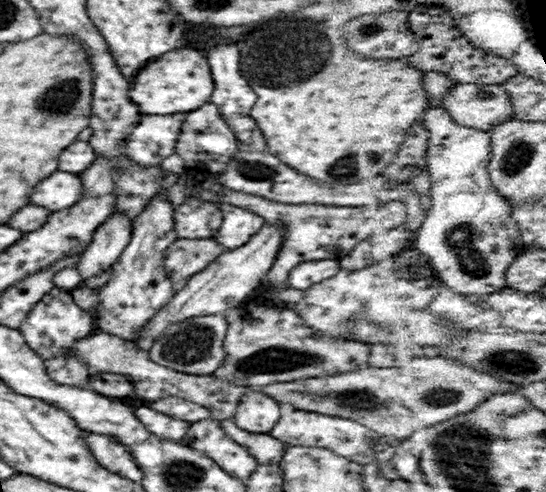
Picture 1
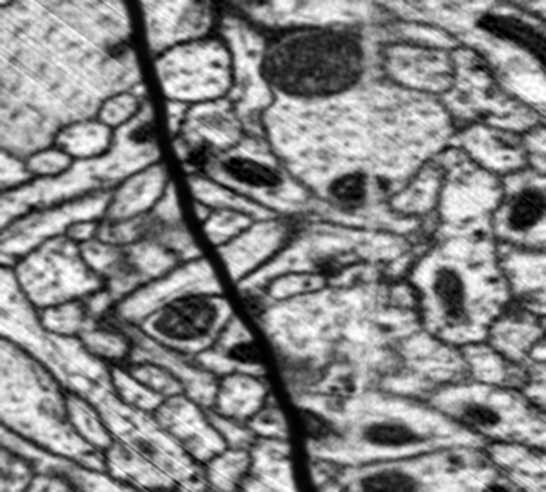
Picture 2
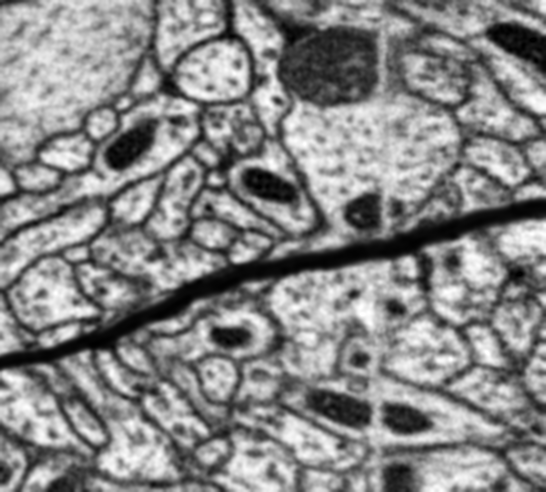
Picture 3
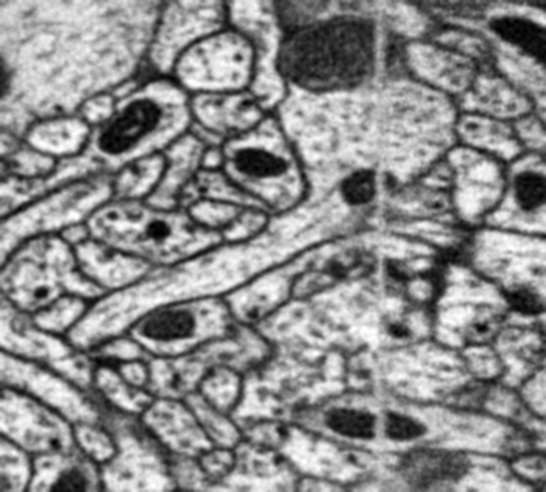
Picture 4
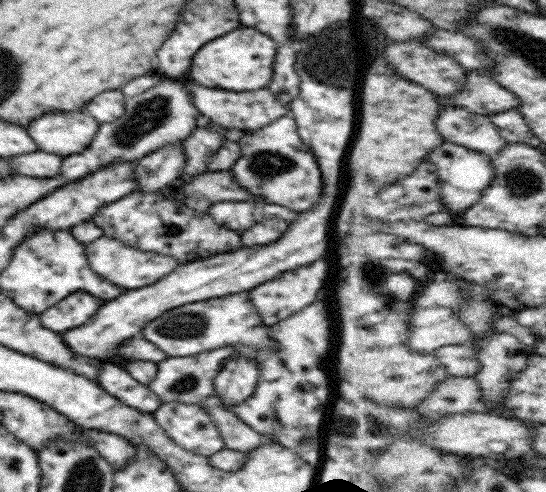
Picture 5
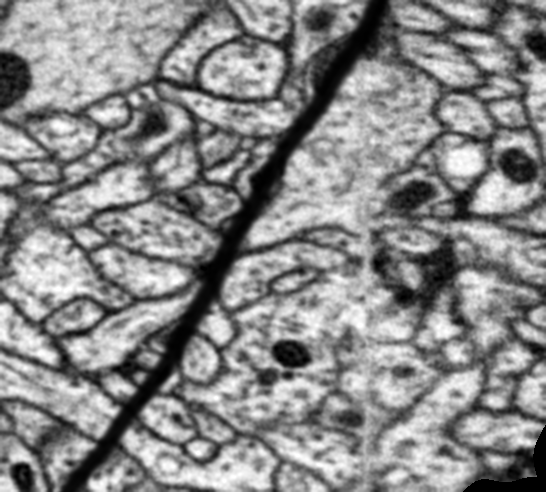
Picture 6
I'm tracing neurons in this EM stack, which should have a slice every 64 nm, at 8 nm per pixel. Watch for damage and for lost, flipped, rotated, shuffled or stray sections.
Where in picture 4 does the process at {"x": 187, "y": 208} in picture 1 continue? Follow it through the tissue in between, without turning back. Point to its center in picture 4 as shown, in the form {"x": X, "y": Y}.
{"x": 215, "y": 214}

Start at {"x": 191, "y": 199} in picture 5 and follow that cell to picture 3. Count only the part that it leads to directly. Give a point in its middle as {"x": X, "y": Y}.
{"x": 222, "y": 205}

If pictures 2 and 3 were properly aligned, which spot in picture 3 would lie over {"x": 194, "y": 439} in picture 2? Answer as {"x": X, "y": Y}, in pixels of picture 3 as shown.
{"x": 180, "y": 428}

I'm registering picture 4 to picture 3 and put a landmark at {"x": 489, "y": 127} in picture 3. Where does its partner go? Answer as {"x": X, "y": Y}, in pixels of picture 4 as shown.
{"x": 486, "y": 111}

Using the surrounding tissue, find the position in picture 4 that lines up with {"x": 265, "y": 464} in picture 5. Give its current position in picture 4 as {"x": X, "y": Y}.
{"x": 252, "y": 464}

